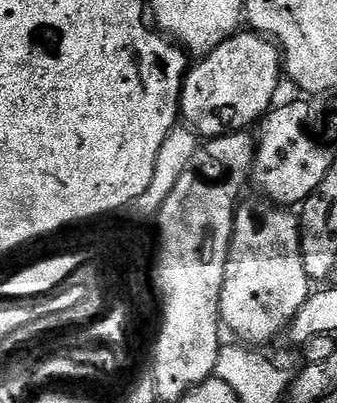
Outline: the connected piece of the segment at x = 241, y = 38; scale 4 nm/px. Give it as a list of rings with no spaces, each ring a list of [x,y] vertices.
[[[242,30],[224,39],[215,50],[200,56],[196,62],[190,66],[181,85],[179,111],[198,136],[244,132],[274,106],[277,86],[281,79],[283,83],[283,60],[277,44],[266,36]]]

